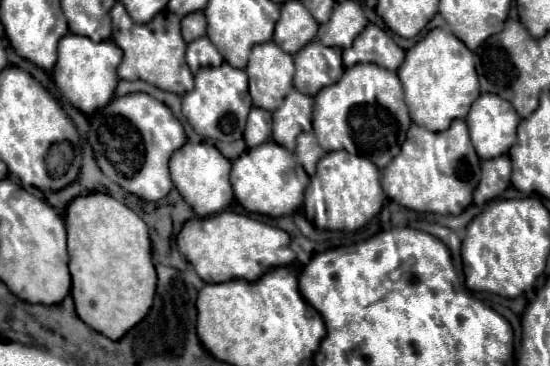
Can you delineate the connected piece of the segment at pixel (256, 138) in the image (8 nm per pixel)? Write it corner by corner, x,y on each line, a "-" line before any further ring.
253,107
247,119
247,129
245,129
245,143
247,147
257,147
271,137
271,113
259,107

